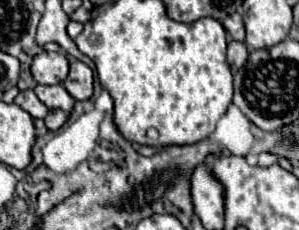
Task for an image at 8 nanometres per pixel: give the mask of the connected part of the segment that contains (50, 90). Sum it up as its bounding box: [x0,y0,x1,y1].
[34,84,74,112]

